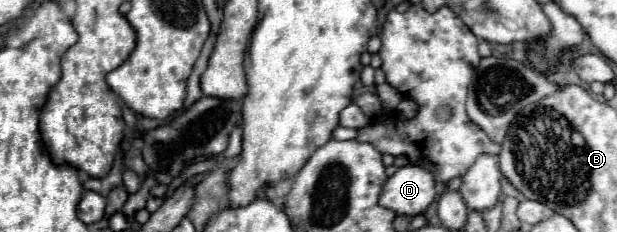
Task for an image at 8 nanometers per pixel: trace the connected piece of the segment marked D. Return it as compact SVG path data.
M408 164L396 170L394 176L388 178L380 204L384 208L394 210L396 214L416 216L422 214L436 198L436 180L434 174L422 166Z

